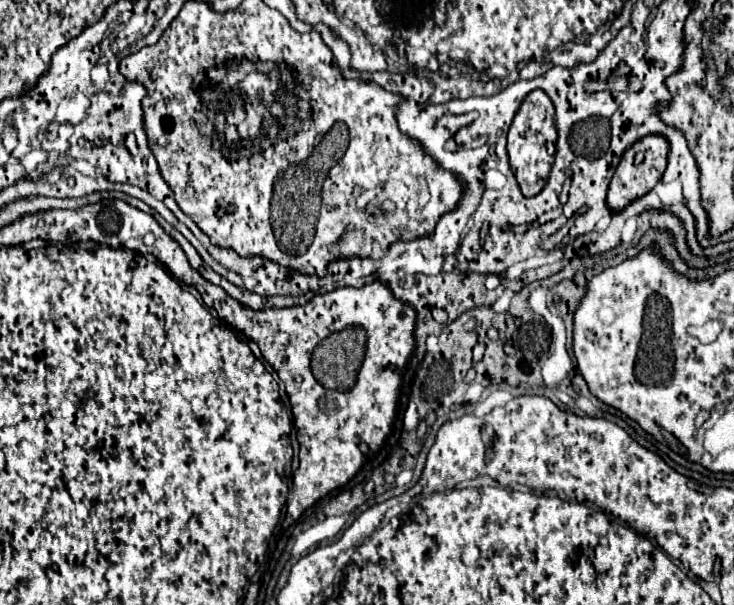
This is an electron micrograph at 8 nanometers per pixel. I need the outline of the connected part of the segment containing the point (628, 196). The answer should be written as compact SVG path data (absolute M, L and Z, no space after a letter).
M660 135L644 137L636 145L632 145L632 149L628 149L624 153L624 157L622 157L620 165L616 167L616 173L610 181L610 189L608 189L608 197L606 197L608 209L622 211L626 205L644 197L648 191L652 191L660 183L662 173L666 169L666 155L668 155L668 141Z

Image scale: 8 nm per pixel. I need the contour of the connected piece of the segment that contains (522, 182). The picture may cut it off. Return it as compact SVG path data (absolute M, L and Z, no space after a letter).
M532 91L522 101L512 127L508 131L508 155L510 167L518 179L518 185L524 197L538 195L550 175L550 167L554 163L554 145L556 145L556 127L554 127L554 105L544 91Z

